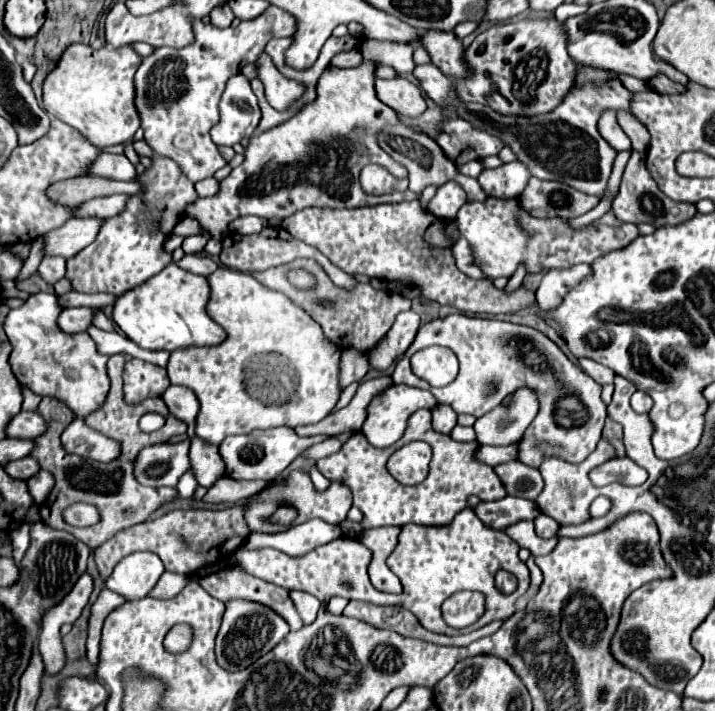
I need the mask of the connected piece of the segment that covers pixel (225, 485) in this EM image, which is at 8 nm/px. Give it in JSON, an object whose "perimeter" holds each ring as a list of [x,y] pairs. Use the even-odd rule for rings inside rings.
{"perimeter":[[[223,476],[207,490],[207,494],[203,496],[203,502],[209,502],[209,504],[243,502],[243,500],[259,494],[265,486],[267,486],[267,482],[263,482],[263,480],[241,482],[241,480],[233,480],[229,476]]]}

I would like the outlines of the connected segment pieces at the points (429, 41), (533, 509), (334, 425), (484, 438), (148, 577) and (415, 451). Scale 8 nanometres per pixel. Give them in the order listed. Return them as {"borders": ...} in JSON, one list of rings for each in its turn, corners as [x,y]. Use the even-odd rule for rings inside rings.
{"borders":[[[[427,30],[421,34],[421,46],[429,52],[431,62],[441,68],[447,76],[465,76],[467,64],[461,60],[463,44],[455,36],[455,32],[437,32],[437,30]]],[[[505,496],[503,500],[497,502],[481,502],[475,508],[475,514],[485,526],[493,530],[505,530],[521,520],[535,520],[541,514],[541,510],[533,500]]],[[[379,376],[379,378],[373,378],[373,380],[365,380],[359,384],[355,396],[351,398],[351,402],[325,416],[321,422],[317,424],[311,424],[311,426],[297,426],[295,432],[299,436],[313,436],[313,434],[327,434],[327,436],[339,436],[343,432],[359,432],[361,430],[361,424],[365,420],[365,408],[371,400],[373,394],[381,392],[383,388],[387,388],[393,380],[389,376]]],[[[521,388],[513,392],[513,400],[505,406],[499,404],[491,412],[483,414],[475,422],[477,442],[479,444],[491,444],[491,446],[505,446],[515,444],[527,428],[527,424],[537,416],[539,404],[531,390]]],[[[135,552],[115,566],[105,586],[125,600],[139,600],[153,590],[163,572],[165,568],[159,556],[151,552]]],[[[425,442],[405,444],[389,458],[389,474],[393,474],[401,484],[415,484],[417,480],[425,480],[431,457],[431,447]]]]}

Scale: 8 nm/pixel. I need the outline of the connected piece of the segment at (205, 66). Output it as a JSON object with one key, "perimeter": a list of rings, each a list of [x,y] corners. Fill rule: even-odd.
{"perimeter":[[[269,6],[261,16],[241,22],[237,28],[215,28],[193,20],[195,42],[185,48],[157,48],[137,70],[137,112],[145,140],[155,154],[173,158],[181,164],[191,182],[213,176],[227,162],[209,136],[209,128],[219,120],[219,100],[225,82],[239,72],[243,64],[255,62],[269,40],[293,36],[297,20],[287,10]]]}

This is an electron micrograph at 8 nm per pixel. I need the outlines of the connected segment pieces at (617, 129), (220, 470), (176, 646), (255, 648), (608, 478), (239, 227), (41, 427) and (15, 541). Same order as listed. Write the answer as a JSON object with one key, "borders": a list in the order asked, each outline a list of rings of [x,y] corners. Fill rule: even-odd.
{"borders":[[[[605,110],[601,112],[601,118],[597,122],[597,130],[599,134],[607,140],[607,144],[611,148],[615,148],[617,152],[621,150],[631,150],[631,140],[627,138],[627,134],[621,130],[621,126],[617,124],[617,112],[615,110]]],[[[201,438],[191,440],[191,468],[201,486],[211,486],[217,476],[225,474],[225,464],[221,460],[219,448],[205,444]]],[[[177,624],[171,628],[164,639],[165,648],[172,653],[182,653],[191,644],[193,631],[187,624]]],[[[233,600],[227,604],[223,624],[217,634],[217,644],[215,644],[217,664],[229,672],[245,670],[257,658],[273,650],[287,634],[289,634],[289,626],[273,610],[261,608],[261,604],[249,604],[247,600]]],[[[617,458],[593,468],[589,478],[597,488],[607,486],[611,482],[619,482],[625,486],[641,486],[647,480],[647,472],[629,458]]],[[[243,216],[243,218],[237,218],[229,224],[229,230],[237,232],[237,234],[257,234],[263,228],[265,228],[265,222],[257,216]]],[[[21,410],[11,422],[9,422],[9,428],[7,428],[7,436],[9,438],[37,438],[45,432],[47,428],[47,422],[45,418],[39,414],[39,412],[25,412]]],[[[21,524],[19,528],[11,530],[9,534],[11,544],[13,544],[13,560],[17,564],[17,568],[21,570],[21,560],[29,548],[29,524]]]]}

